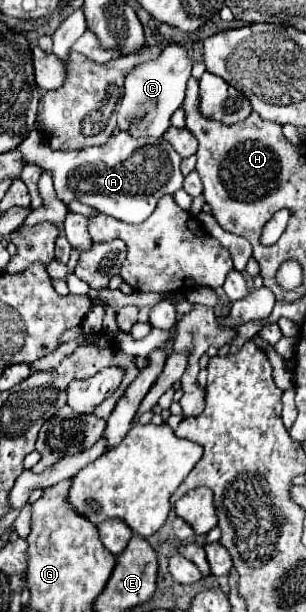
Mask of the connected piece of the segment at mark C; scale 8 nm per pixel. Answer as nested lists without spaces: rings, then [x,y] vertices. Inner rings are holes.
[[[168,44],[158,60],[134,68],[124,82],[124,98],[118,108],[118,128],[132,136],[160,138],[170,128],[170,116],[182,106],[192,64],[194,62],[188,60],[186,52],[178,44]]]

